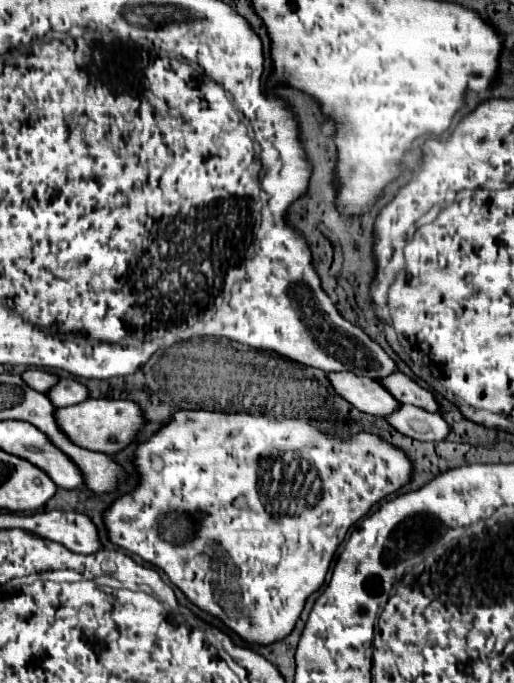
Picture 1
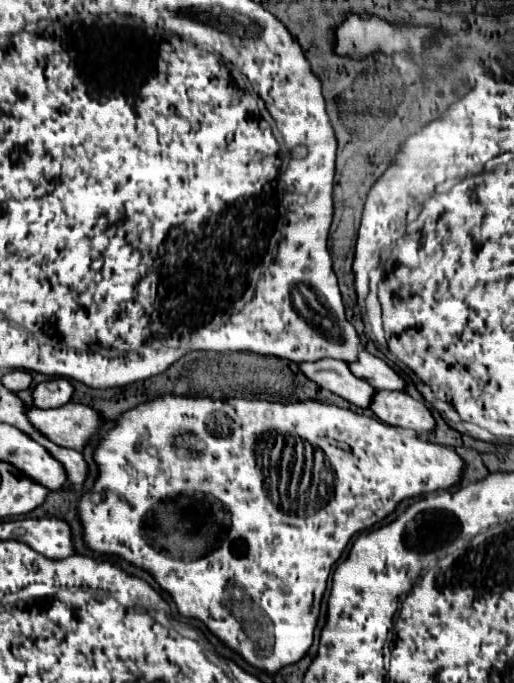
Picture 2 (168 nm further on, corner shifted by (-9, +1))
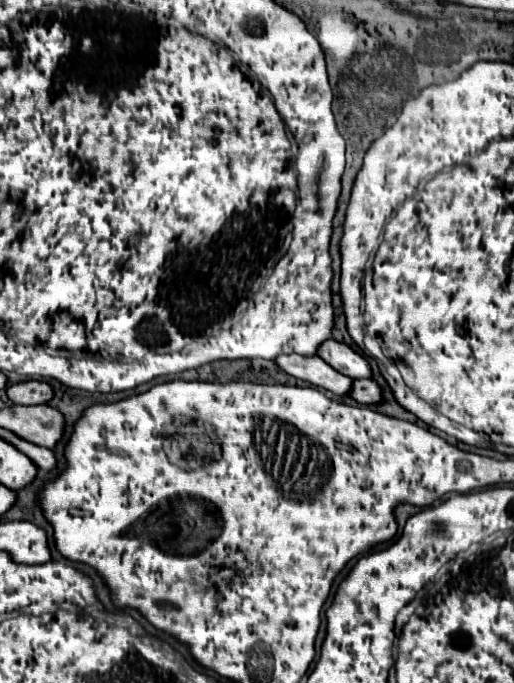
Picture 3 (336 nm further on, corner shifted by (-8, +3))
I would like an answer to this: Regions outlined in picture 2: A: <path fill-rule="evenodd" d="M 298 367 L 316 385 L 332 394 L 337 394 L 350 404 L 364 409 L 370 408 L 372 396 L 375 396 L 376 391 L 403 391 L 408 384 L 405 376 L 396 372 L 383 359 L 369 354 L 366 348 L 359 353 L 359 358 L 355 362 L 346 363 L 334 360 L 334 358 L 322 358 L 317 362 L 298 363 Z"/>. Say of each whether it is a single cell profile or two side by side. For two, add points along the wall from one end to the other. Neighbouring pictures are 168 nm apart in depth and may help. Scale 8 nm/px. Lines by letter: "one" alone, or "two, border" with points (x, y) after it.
A: two, border (348, 363), (347, 365), (354, 375), (364, 379), (376, 390)

